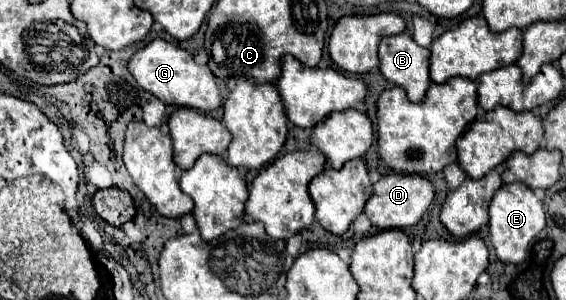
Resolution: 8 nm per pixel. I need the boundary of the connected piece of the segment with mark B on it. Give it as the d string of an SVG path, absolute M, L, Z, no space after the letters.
M408 32L382 38L380 42L382 74L402 86L410 102L422 102L430 86L430 50L418 46Z

